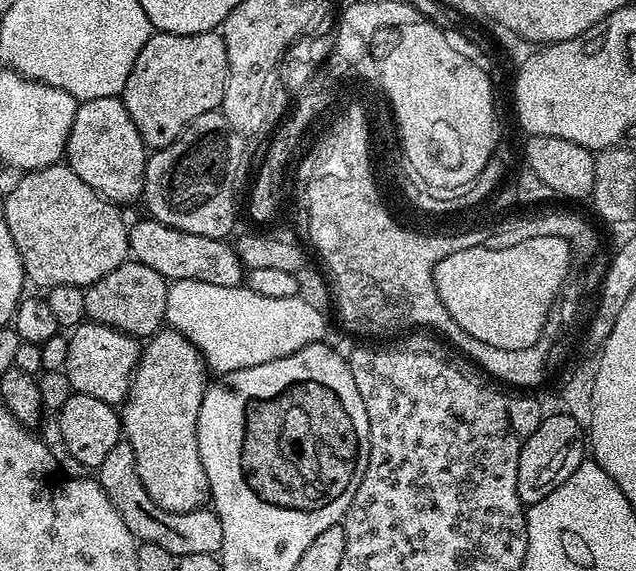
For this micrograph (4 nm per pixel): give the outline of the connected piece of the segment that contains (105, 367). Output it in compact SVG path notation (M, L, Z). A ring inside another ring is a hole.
M92 321L72 328L68 340L67 361L63 370L74 392L87 393L87 397L99 397L99 401L114 405L124 403L129 398L129 384L141 360L142 344L132 335Z

